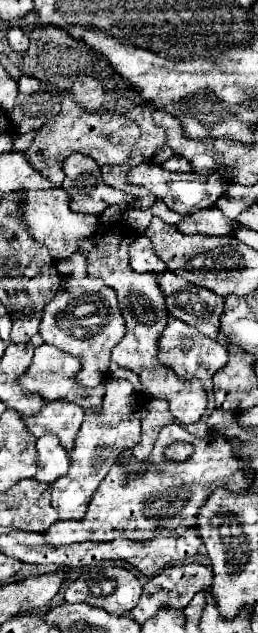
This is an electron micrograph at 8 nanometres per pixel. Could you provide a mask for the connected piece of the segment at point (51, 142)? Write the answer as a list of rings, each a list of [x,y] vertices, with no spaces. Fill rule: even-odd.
[[[65,97],[61,101],[61,111],[55,115],[49,123],[45,123],[37,137],[33,139],[31,149],[27,149],[27,159],[33,167],[45,171],[45,177],[53,179],[57,187],[61,187],[65,175],[61,169],[61,161],[69,157],[71,153],[83,153],[83,155],[99,155],[99,165],[119,165],[127,159],[133,145],[137,143],[141,131],[139,125],[129,121],[123,113],[115,111],[85,111],[79,107],[71,97]],[[37,159],[45,159],[43,163]]]

